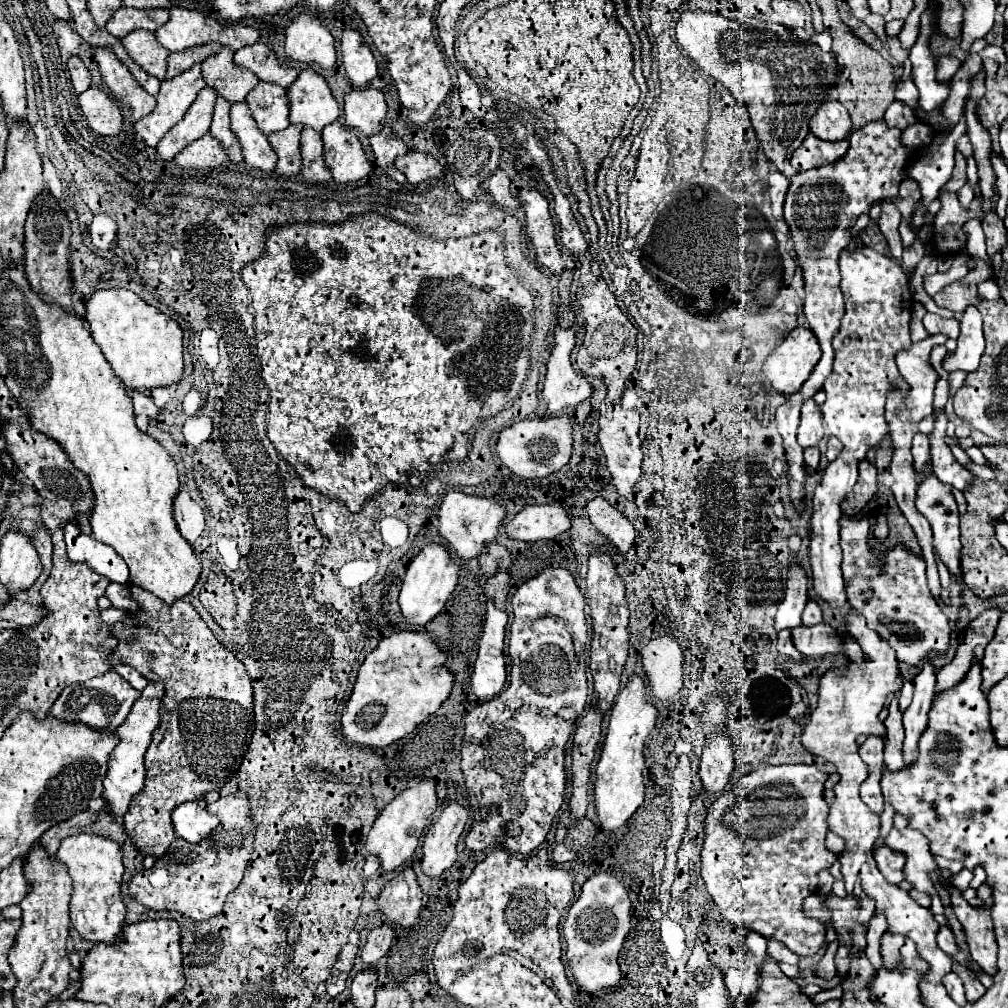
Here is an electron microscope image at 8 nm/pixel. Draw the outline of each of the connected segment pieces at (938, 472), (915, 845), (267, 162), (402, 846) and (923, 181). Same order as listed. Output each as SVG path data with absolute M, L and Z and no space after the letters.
M940 411L936 415L936 423L934 423L934 429L932 433L928 435L930 439L930 455L932 455L932 473L948 483L948 485L954 485L956 489L966 489L966 485L970 485L970 479L974 479L974 475L964 469L952 455L952 451L946 447L944 443L944 437L946 437L946 413Z
M896 813L892 829L884 837L884 845L888 845L890 849L896 849L896 851L906 855L906 867L904 867L906 879L914 885L914 889L926 891L926 893L932 895L930 911L934 915L943 914L944 907L940 903L938 893L934 893L934 885L932 885L930 875L928 875L934 869L938 869L938 865L936 865L932 853L928 851L926 837L922 837L922 833L910 829L908 823L910 823L910 817Z
M246 101L232 105L230 119L232 119L232 131L242 143L244 161L248 163L248 167L260 171L272 171L276 167L278 157L272 145L268 143L268 137L258 129Z
M420 781L414 787L404 789L380 811L378 819L374 821L374 827L368 833L368 841L366 841L362 853L378 855L382 861L382 869L394 871L396 867L400 867L406 859L410 859L414 855L422 831L432 823L436 807L438 807L438 795L436 795L434 781Z
M964 113L958 121L958 125L952 129L948 137L936 137L934 151L928 151L920 155L912 167L910 167L910 177L918 181L922 189L922 204L917 208L911 217L914 227L924 225L924 214L928 205L936 199L940 189L950 181L952 169L954 169L954 149L956 149L956 139L966 131L966 119Z

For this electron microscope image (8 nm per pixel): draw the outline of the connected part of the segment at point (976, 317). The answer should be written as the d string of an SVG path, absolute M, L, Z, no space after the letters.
M968 307L960 319L960 337L958 349L944 361L946 371L966 371L972 373L980 365L984 349L984 335L982 335L982 315L976 307Z

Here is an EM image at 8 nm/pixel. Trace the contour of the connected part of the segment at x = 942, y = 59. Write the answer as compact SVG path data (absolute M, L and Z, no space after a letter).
M936 55L936 81L950 83L960 67L962 67L960 59L952 55Z

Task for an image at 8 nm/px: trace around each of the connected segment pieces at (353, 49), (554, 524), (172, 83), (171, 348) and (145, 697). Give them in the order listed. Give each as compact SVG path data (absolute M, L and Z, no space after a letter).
M344 29L342 39L340 39L340 49L342 49L342 63L346 67L350 81L358 87L368 85L376 77L378 67L362 35L354 29Z
M560 503L528 505L510 523L506 523L506 533L518 541L542 541L554 539L556 535L572 527L570 515Z
M200 63L162 83L160 93L156 95L156 109L134 123L136 133L148 147L156 147L164 133L168 133L184 117L202 87L206 87L206 81L200 73Z
M128 289L96 291L84 301L84 307L88 309L86 321L90 325L92 337L124 387L142 391L168 387L182 379L182 329L172 317L160 313L156 307L148 305Z
M148 683L146 689L142 689L140 699L134 703L128 719L116 729L120 735L120 743L114 747L110 755L110 771L104 781L104 801L110 803L110 809L116 819L124 817L128 811L128 805L134 795L138 795L144 789L146 779L146 767L144 767L144 753L152 741L152 733L160 723L160 701L164 697L164 683Z

